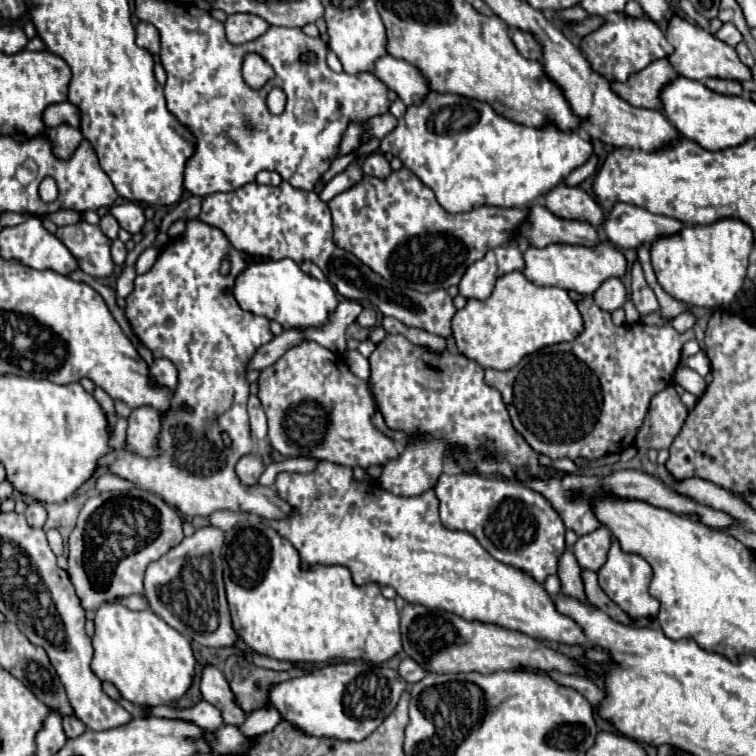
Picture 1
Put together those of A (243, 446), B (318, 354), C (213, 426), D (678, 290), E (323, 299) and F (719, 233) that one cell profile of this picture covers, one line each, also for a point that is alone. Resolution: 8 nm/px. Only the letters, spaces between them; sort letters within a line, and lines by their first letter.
A C
B
D F
E

